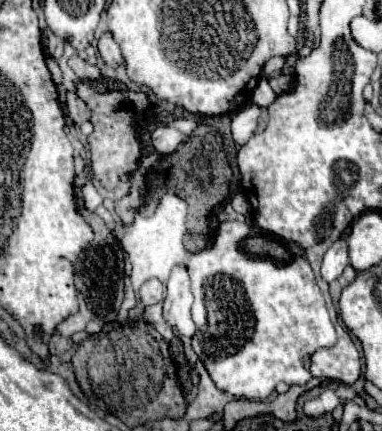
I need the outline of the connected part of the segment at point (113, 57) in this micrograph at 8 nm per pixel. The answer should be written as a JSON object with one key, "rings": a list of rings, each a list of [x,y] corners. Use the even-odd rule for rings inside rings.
{"rings":[[[105,32],[101,38],[99,38],[99,56],[103,58],[103,62],[111,68],[117,68],[121,62],[123,62],[123,56],[121,56],[121,48],[119,44],[115,42],[113,34],[111,32]]]}

